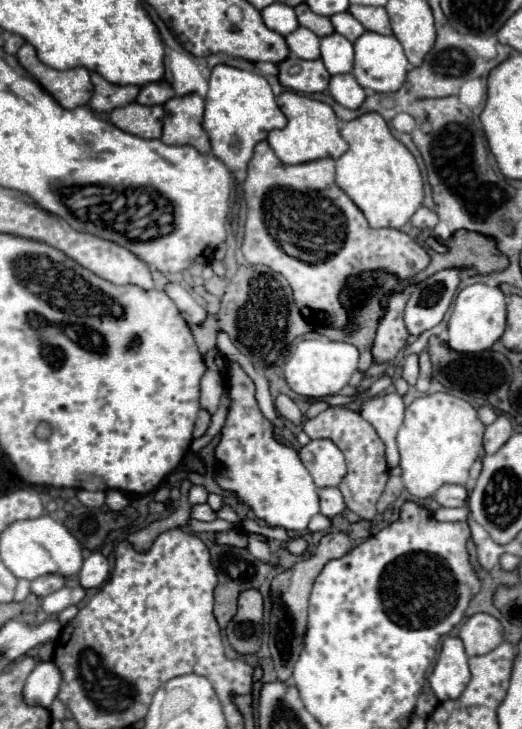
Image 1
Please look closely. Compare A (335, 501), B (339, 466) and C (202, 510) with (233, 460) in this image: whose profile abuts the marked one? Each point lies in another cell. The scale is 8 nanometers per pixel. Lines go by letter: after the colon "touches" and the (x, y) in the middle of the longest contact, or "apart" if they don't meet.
A: touches (318, 500)
B: touches (307, 471)
C: apart

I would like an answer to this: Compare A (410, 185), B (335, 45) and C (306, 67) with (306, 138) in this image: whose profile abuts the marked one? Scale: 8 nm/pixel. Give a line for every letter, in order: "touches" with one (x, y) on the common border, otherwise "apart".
A: touches (345, 141)
B: apart
C: touches (298, 92)

